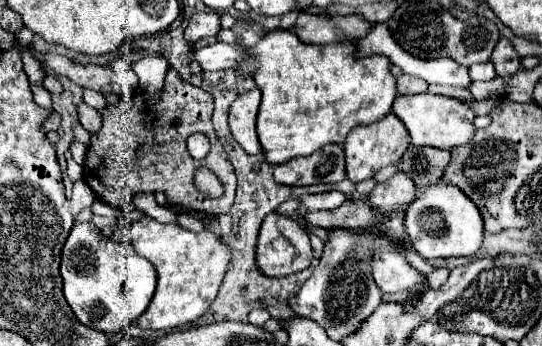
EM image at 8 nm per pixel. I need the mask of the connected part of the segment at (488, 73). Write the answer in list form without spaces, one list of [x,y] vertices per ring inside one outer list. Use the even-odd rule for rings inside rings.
[[[481,62],[481,64],[471,66],[469,74],[471,74],[471,80],[483,80],[483,82],[489,82],[489,80],[493,80],[497,76],[491,62]]]

